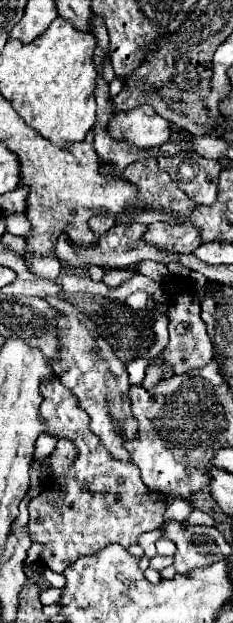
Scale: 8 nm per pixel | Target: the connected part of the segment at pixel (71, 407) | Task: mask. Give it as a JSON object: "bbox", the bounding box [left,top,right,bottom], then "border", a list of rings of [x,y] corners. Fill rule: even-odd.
{"bbox":[29,377,167,573],"border":[[[59,377],[53,383],[41,387],[45,403],[41,405],[41,417],[49,423],[47,433],[57,437],[71,439],[79,447],[77,465],[69,469],[65,479],[57,479],[45,485],[39,497],[29,503],[29,531],[35,543],[43,543],[45,551],[41,553],[43,563],[61,573],[69,563],[81,555],[91,555],[109,543],[119,543],[125,549],[131,547],[137,537],[163,523],[163,513],[167,509],[165,501],[145,499],[145,485],[141,481],[139,469],[133,461],[117,461],[103,447],[101,439],[89,429],[89,415],[79,407],[77,397],[61,385]],[[91,521],[99,521],[91,527]]]}

